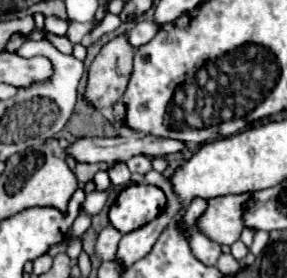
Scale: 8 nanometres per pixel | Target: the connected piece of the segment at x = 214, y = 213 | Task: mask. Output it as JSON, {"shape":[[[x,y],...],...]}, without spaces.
{"shape":[[[224,195],[208,201],[208,211],[200,219],[200,233],[220,245],[232,245],[242,233],[242,203],[250,195]]]}

